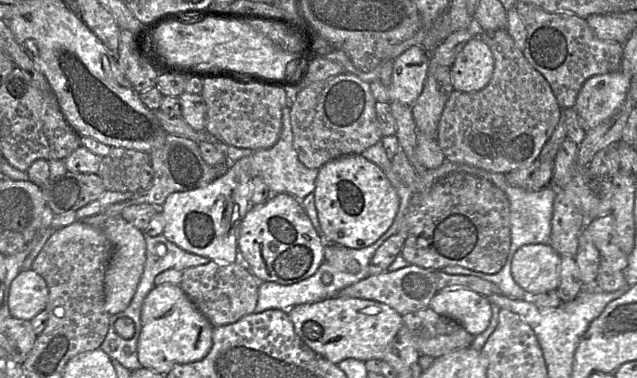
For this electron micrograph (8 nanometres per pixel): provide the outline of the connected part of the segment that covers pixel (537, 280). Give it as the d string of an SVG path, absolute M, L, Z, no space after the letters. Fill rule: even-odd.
M549 244L521 246L512 258L511 275L529 298L556 290L560 282L560 255Z

